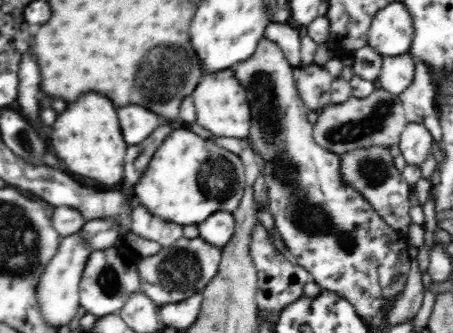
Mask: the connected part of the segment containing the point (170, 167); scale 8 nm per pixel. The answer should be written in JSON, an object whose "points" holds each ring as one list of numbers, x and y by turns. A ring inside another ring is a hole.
{"points":[[173,130,155,150,155,155,132,191,133,200,167,222,183,227,199,225,217,210,233,212,237,208,247,182,251,180,243,168,245,165,238,155,217,146,213,139,197,136,191,130]]}

